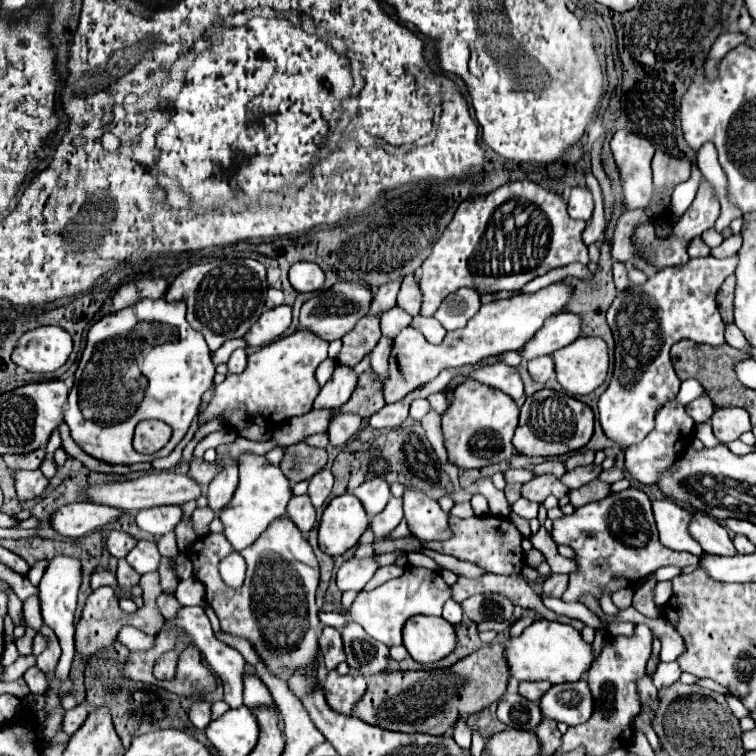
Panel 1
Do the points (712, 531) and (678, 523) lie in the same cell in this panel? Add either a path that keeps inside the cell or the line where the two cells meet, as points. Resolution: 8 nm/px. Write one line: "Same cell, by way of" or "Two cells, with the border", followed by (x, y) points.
Two cells, with the border (693, 513), (689, 529), (692, 533), (692, 536), (700, 543), (700, 546), (702, 546), (702, 548), (704, 549), (704, 553)

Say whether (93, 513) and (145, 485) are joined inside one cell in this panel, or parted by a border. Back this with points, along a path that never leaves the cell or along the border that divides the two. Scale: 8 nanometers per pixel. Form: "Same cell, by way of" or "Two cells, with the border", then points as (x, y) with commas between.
Two cells, with the border (86, 500), (90, 502), (96, 502), (96, 504), (105, 504), (108, 506), (113, 506), (114, 508), (120, 508), (120, 510), (125, 510), (127, 513)

